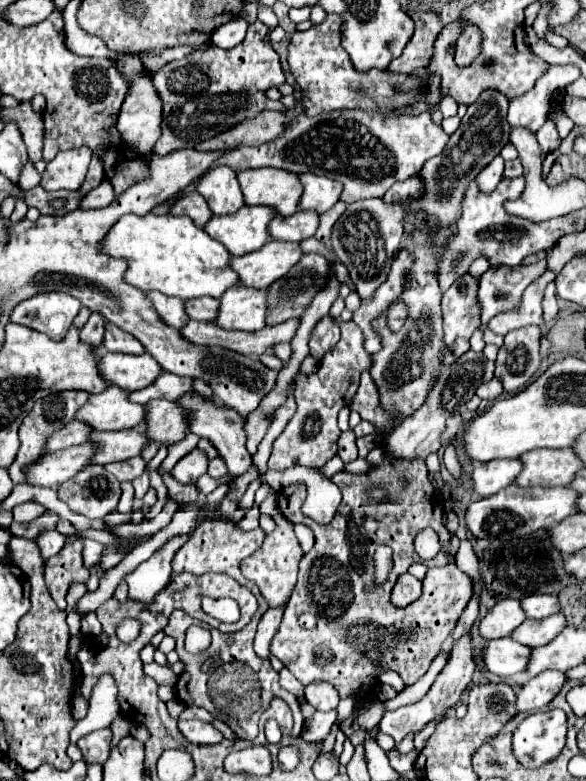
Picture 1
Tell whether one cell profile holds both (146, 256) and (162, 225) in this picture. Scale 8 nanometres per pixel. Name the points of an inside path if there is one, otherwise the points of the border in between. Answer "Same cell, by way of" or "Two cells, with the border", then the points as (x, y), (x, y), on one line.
Same cell, by way of (153, 242)

